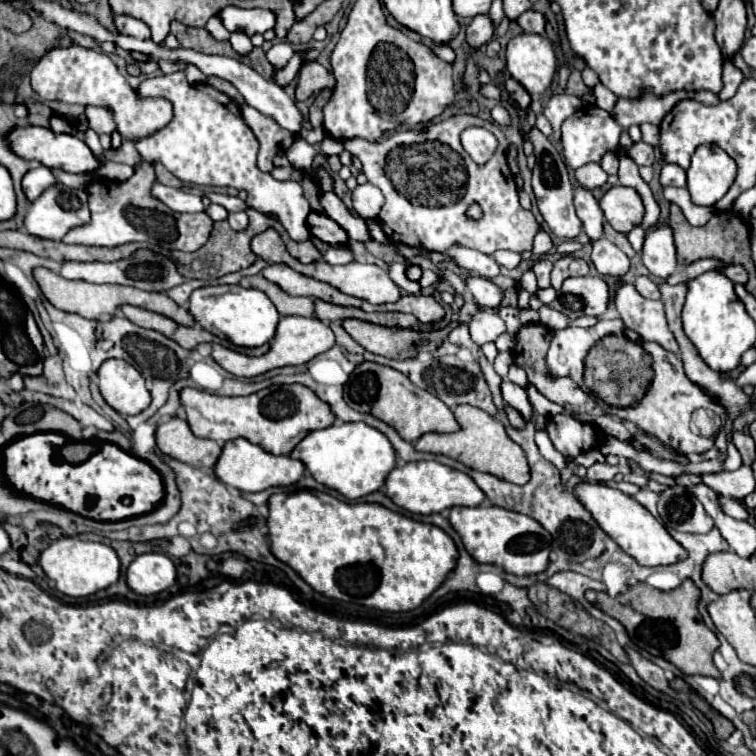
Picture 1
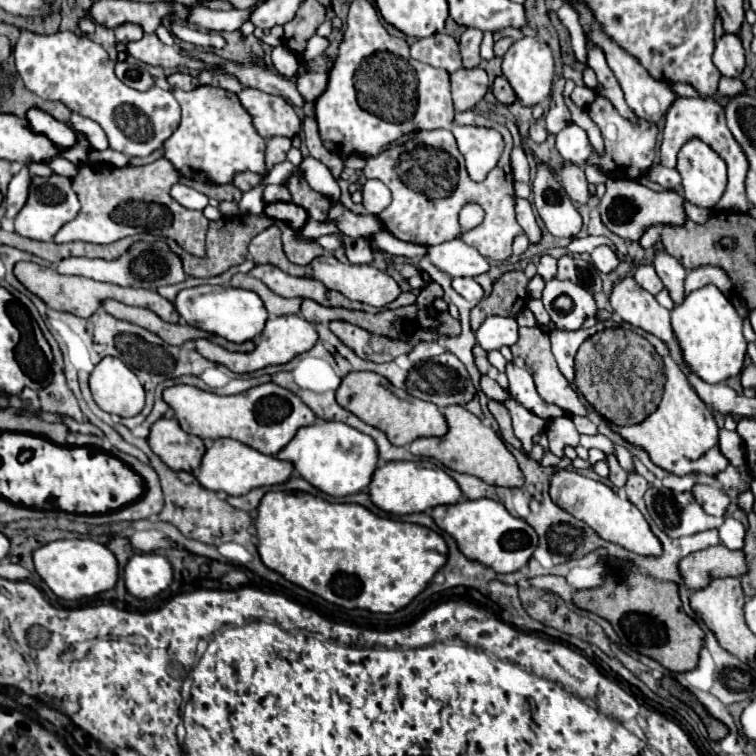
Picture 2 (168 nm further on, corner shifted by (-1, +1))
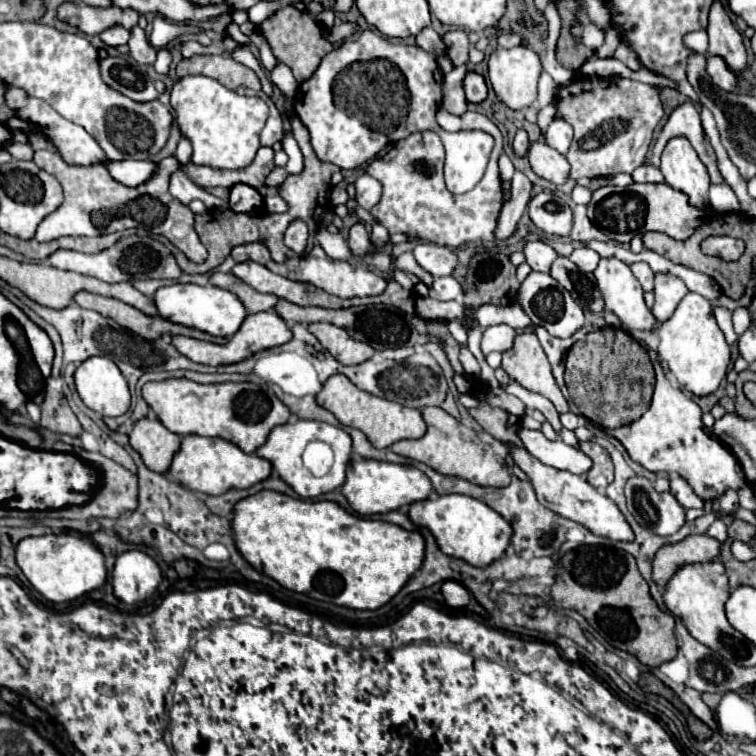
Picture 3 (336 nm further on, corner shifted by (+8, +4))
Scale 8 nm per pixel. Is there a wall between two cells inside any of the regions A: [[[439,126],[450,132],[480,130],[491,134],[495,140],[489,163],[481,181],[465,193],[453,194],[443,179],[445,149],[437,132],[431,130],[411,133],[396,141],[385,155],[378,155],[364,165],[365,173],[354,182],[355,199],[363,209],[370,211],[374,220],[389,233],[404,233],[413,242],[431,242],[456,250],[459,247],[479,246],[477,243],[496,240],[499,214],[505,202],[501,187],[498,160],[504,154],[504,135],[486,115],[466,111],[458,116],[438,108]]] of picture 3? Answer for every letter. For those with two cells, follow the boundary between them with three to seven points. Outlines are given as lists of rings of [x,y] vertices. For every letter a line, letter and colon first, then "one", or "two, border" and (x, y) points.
A: two, border (365, 172), (372, 175), (382, 187), (380, 198), (370, 210)

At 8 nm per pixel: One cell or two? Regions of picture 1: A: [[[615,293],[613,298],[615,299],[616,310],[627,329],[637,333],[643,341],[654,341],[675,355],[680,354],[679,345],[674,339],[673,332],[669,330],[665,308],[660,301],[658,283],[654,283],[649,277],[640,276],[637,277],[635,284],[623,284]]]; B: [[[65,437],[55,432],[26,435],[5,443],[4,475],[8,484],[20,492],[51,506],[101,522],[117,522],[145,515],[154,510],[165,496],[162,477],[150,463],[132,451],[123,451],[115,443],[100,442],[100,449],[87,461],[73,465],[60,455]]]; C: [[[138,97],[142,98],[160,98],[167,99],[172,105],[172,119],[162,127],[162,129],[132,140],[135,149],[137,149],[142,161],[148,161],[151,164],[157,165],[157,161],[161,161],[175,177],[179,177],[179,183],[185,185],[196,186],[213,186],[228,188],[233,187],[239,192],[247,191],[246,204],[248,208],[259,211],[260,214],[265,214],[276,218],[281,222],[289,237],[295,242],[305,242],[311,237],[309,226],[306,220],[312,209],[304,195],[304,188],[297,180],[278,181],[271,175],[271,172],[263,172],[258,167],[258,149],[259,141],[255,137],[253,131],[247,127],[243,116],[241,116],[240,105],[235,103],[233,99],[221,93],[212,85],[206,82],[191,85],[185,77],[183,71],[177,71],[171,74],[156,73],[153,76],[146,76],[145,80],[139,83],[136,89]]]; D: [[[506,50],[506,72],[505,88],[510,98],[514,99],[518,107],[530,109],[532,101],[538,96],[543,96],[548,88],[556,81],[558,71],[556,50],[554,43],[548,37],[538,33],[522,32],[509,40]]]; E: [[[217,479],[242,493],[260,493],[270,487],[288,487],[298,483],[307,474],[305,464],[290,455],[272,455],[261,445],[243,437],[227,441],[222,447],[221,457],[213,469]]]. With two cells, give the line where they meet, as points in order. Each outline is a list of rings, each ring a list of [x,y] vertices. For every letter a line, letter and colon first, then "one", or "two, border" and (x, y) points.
A: two, border (634, 284), (634, 288), (642, 296), (659, 300)
B: one
C: one
D: two, border (507, 75), (512, 76), (534, 97)
E: one

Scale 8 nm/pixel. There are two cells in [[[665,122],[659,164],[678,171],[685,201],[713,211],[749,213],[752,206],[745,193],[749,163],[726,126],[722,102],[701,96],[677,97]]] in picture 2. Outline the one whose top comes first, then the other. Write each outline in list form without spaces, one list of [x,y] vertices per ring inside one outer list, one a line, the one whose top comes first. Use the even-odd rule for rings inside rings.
[[[677,97],[668,109],[665,118],[664,137],[659,148],[659,160],[661,166],[675,169],[677,155],[685,142],[692,138],[698,138],[714,150],[727,166],[727,186],[720,202],[714,211],[749,213],[748,197],[745,193],[746,173],[749,163],[746,156],[730,129],[726,126],[725,111],[722,102],[715,98],[704,97]]]
[[[692,138],[678,151],[675,169],[681,177],[681,192],[685,201],[714,211],[727,186],[727,166],[724,160],[702,140]]]

